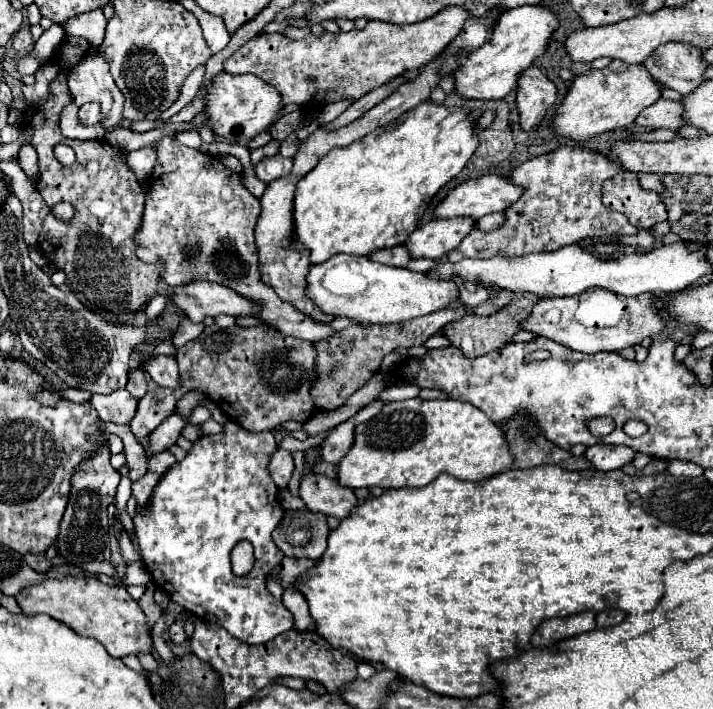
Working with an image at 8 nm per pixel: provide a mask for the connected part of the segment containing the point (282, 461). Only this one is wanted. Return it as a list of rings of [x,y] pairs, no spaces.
[[[276,450],[276,454],[272,456],[270,460],[270,466],[268,466],[270,474],[272,474],[272,480],[276,482],[278,488],[284,488],[288,486],[288,480],[294,472],[294,460],[292,460],[292,454],[288,450]]]

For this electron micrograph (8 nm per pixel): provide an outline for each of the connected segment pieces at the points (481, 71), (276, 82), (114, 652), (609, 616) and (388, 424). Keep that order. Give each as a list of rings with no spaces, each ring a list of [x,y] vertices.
[[[540,4],[506,10],[500,16],[498,26],[494,26],[490,44],[486,42],[472,54],[460,52],[460,68],[454,72],[456,90],[466,98],[502,100],[518,86],[520,74],[528,70],[536,58],[546,54],[548,42],[552,40],[552,34],[558,26],[560,18],[556,16],[556,12]]]
[[[446,6],[444,10],[440,10],[440,14],[436,14],[436,18],[428,18],[428,22],[416,22],[416,24],[404,24],[404,26],[370,20],[364,30],[352,30],[352,32],[340,32],[340,34],[326,32],[320,38],[314,38],[310,34],[304,40],[290,40],[284,34],[258,34],[256,38],[248,40],[242,48],[238,48],[224,62],[224,72],[234,74],[234,76],[254,74],[262,78],[264,82],[268,82],[282,94],[284,104],[306,104],[306,102],[330,104],[342,98],[358,100],[370,90],[384,86],[392,78],[398,78],[406,74],[408,70],[426,66],[460,34],[468,18],[470,18],[468,10],[462,10],[460,6]]]
[[[96,578],[44,580],[16,594],[16,600],[26,614],[48,614],[54,620],[70,626],[76,634],[98,640],[114,658],[124,658],[130,654],[152,654],[154,650],[146,614],[138,602],[130,598],[124,584],[106,586]]]
[[[606,610],[606,612],[598,612],[596,614],[596,626],[598,628],[612,628],[616,624],[620,624],[626,618],[626,614],[622,610]]]
[[[402,400],[384,404],[382,412],[368,420],[366,424],[358,424],[354,430],[354,444],[350,452],[338,462],[336,480],[340,486],[356,488],[372,488],[380,486],[388,488],[420,488],[430,484],[440,474],[450,474],[458,480],[484,480],[498,472],[508,470],[512,464],[512,456],[508,454],[508,446],[500,428],[476,406],[464,404],[458,400]]]

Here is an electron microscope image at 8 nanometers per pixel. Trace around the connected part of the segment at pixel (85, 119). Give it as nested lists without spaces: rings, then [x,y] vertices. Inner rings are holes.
[[[94,102],[80,106],[80,110],[78,110],[78,120],[80,120],[82,124],[86,124],[86,126],[98,124],[98,122],[100,122],[100,106],[96,106]]]

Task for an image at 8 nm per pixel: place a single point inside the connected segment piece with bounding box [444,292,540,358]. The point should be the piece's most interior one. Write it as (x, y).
(475, 336)

